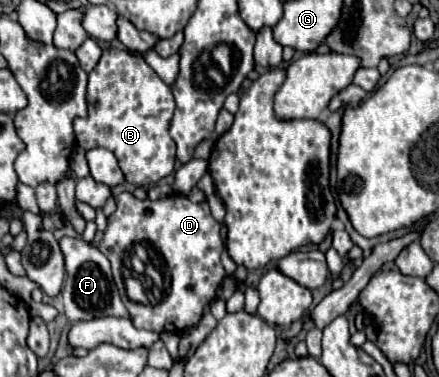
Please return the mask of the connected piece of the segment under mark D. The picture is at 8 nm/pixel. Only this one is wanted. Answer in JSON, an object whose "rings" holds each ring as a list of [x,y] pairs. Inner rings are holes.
{"rings":[[[121,193],[115,197],[117,209],[107,219],[107,231],[99,243],[99,251],[111,261],[113,277],[119,287],[120,295],[125,307],[131,313],[131,321],[137,329],[151,329],[151,331],[183,331],[189,325],[195,325],[195,321],[201,319],[203,309],[215,298],[217,289],[223,281],[223,265],[221,265],[221,253],[223,253],[223,239],[219,235],[221,223],[213,219],[209,205],[203,203],[191,203],[183,195],[169,195],[159,201],[149,199],[135,199],[131,193]],[[139,241],[149,241],[159,249],[159,255],[163,257],[167,271],[171,273],[169,281],[169,293],[163,295],[163,299],[156,305],[135,305],[126,296],[123,285],[123,255],[125,251]]]}

